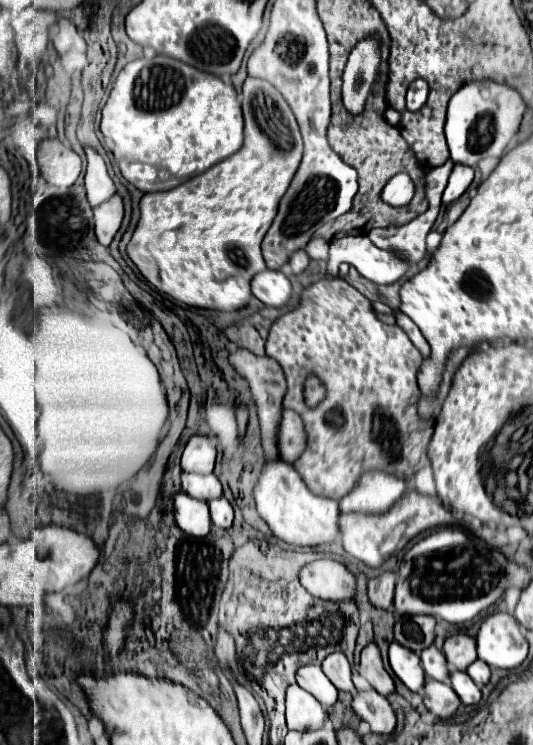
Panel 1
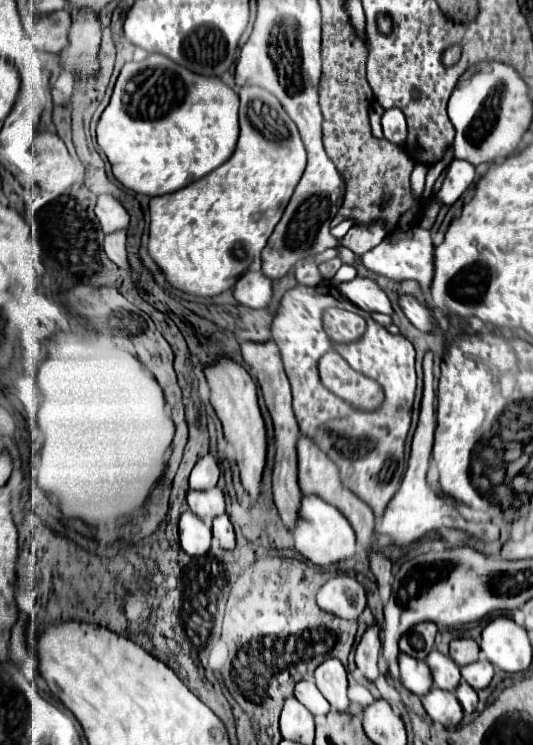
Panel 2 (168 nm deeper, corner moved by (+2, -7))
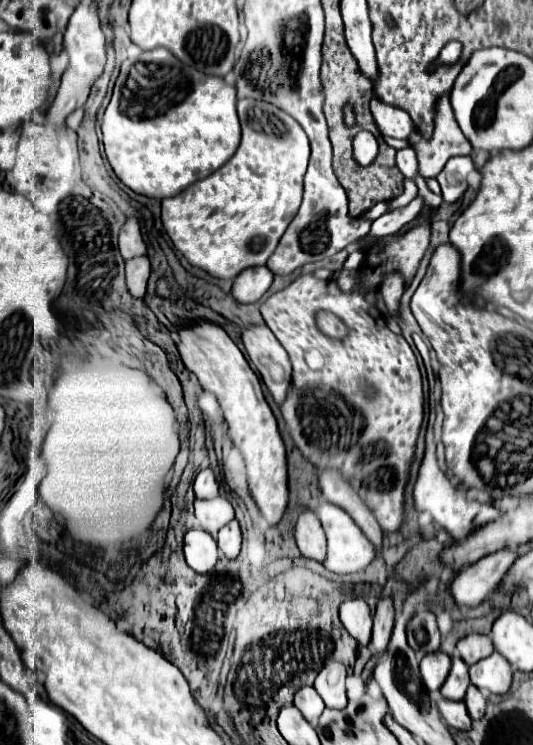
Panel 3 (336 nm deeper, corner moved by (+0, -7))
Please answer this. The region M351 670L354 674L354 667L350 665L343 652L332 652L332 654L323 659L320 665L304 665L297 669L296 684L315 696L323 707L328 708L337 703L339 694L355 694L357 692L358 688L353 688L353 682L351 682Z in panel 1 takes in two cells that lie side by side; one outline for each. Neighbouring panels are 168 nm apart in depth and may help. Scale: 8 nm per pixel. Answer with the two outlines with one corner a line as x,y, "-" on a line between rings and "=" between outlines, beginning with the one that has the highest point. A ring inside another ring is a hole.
332,652
323,659
320,666
328,680
337,688
339,694
355,694
357,692
358,688
353,688
353,682
351,682
351,670
354,674
354,667
350,665
343,652
=
304,665
297,669
296,684
315,696
323,707
328,708
337,703
339,691
325,676
320,665

